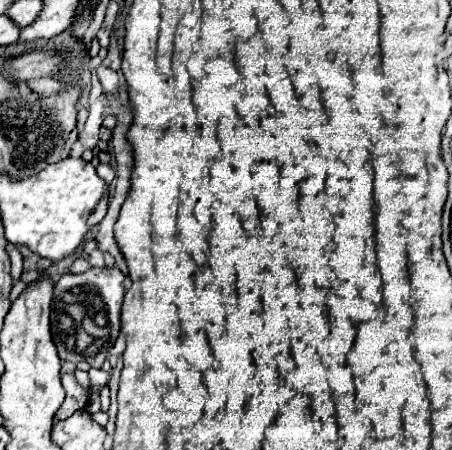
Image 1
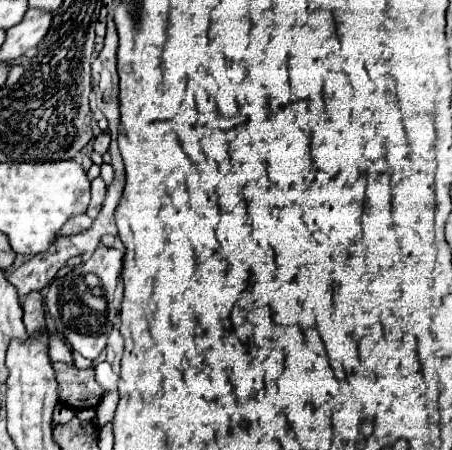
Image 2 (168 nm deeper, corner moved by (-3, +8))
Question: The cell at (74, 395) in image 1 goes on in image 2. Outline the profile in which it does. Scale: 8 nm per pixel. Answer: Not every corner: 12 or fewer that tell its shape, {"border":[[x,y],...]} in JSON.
{"border":[[55,362],[59,400],[73,410],[95,408],[103,388],[93,368]]}

